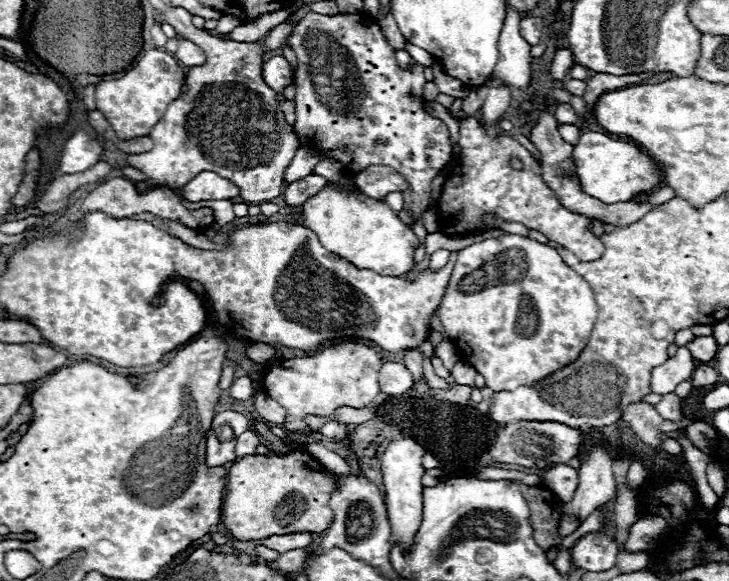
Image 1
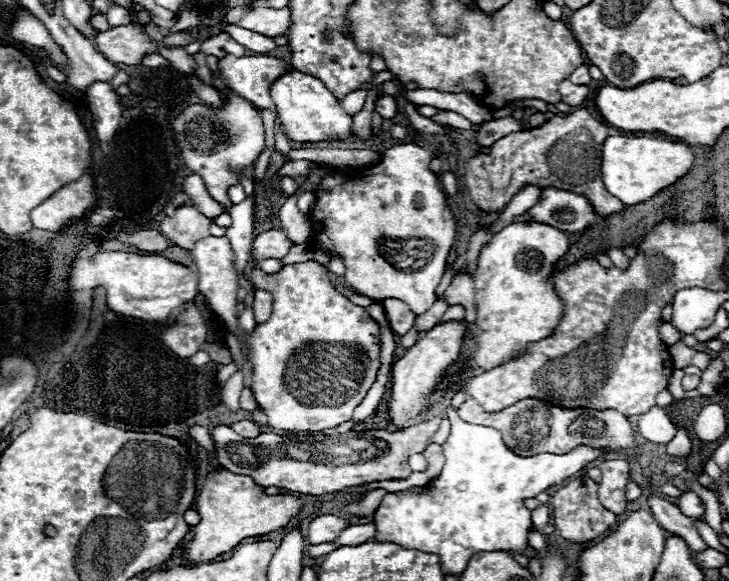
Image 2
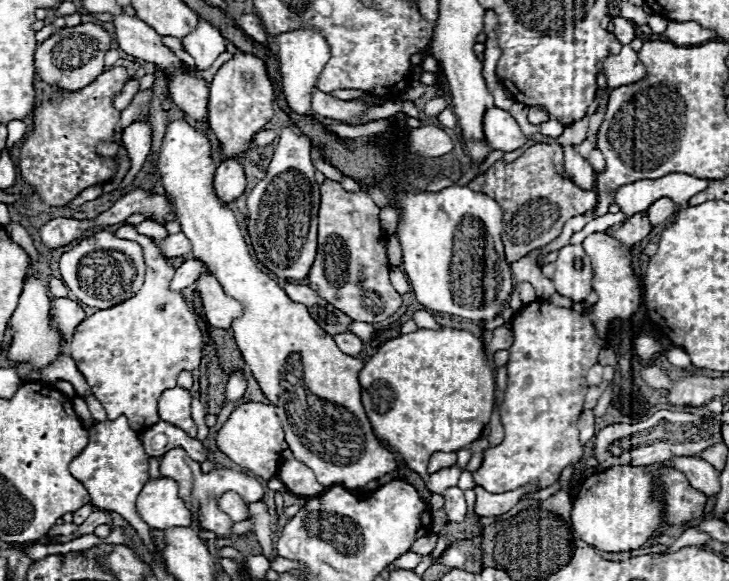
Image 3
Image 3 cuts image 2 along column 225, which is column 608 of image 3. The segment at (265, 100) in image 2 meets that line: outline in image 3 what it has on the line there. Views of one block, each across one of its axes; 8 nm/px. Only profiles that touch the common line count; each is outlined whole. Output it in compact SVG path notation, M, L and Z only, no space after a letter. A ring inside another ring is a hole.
M624 46L616 56L608 56L602 62L602 70L608 78L608 90L638 82L646 76L646 66L638 60L638 54L630 46Z

